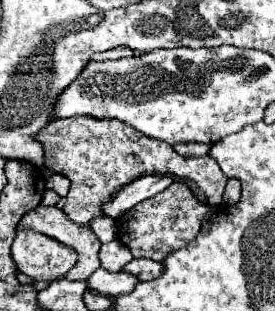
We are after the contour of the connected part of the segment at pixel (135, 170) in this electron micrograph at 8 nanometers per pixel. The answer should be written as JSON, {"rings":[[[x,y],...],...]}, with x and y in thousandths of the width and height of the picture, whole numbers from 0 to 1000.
{"rings":[[[331,373],[215,379],[156,412],[135,444],[164,469],[164,540],[258,579],[229,682],[258,701],[258,714],[302,733],[331,733],[331,707],[375,695],[382,643],[527,559],[629,559],[702,579],[767,662],[796,662],[818,617],[825,572],[775,508],[665,508],[615,463],[527,444],[440,386],[353,386]]]}

